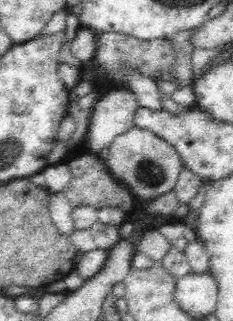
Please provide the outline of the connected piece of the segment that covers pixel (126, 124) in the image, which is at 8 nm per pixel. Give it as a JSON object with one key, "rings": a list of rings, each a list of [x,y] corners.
{"rings":[[[108,87],[91,110],[88,132],[82,140],[88,149],[86,152],[104,156],[111,142],[133,126],[138,108],[134,92],[126,87]]]}

